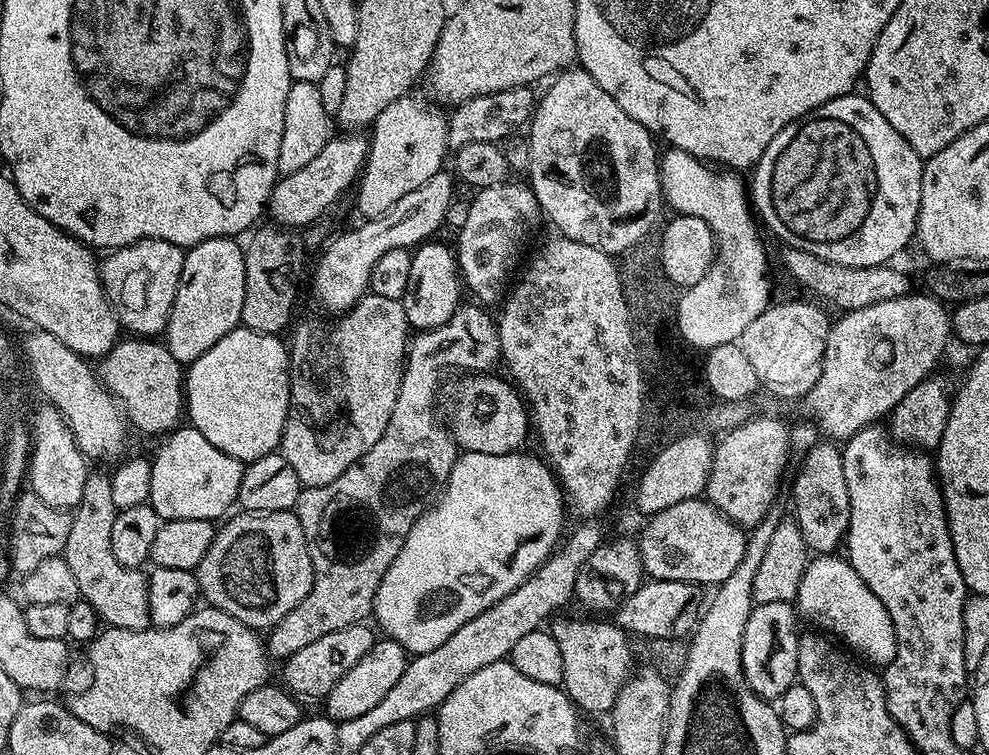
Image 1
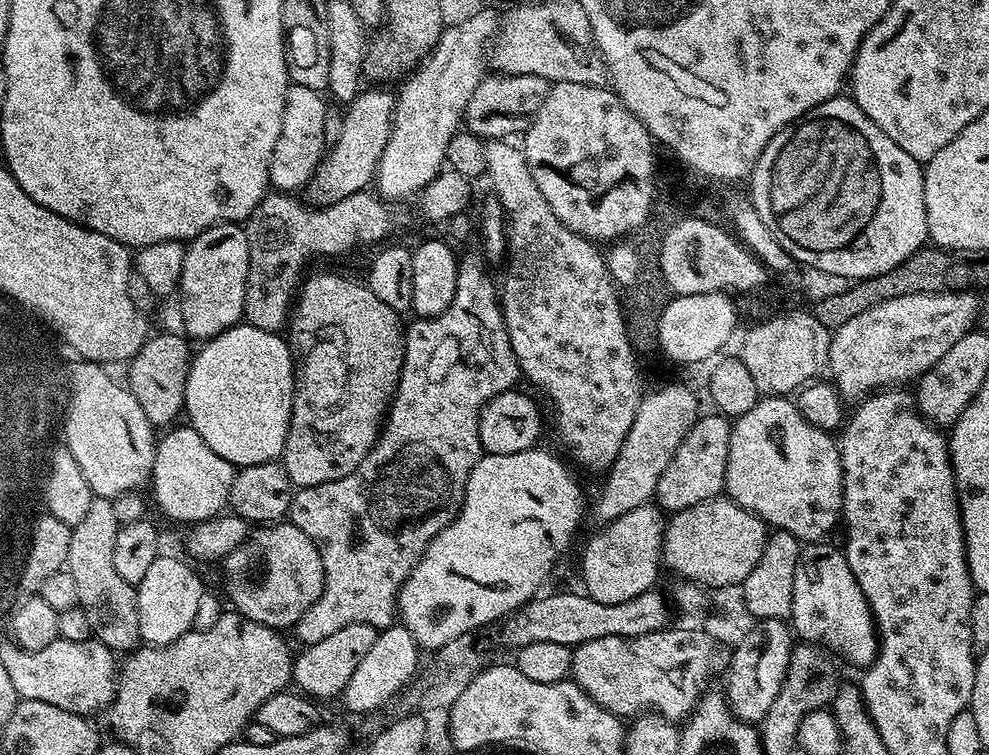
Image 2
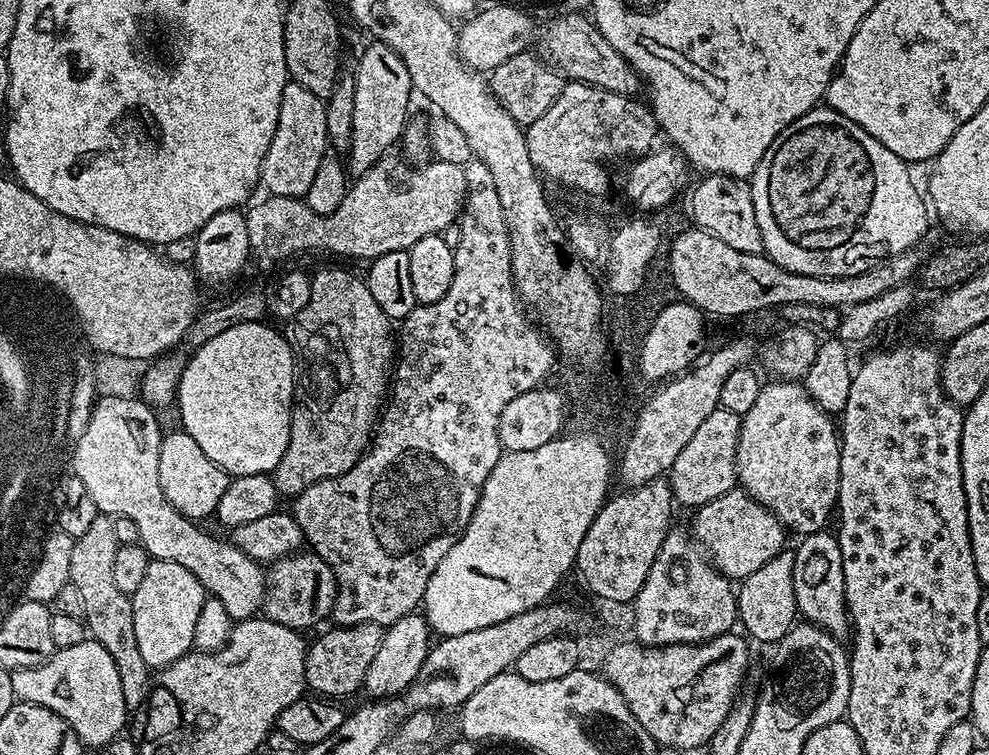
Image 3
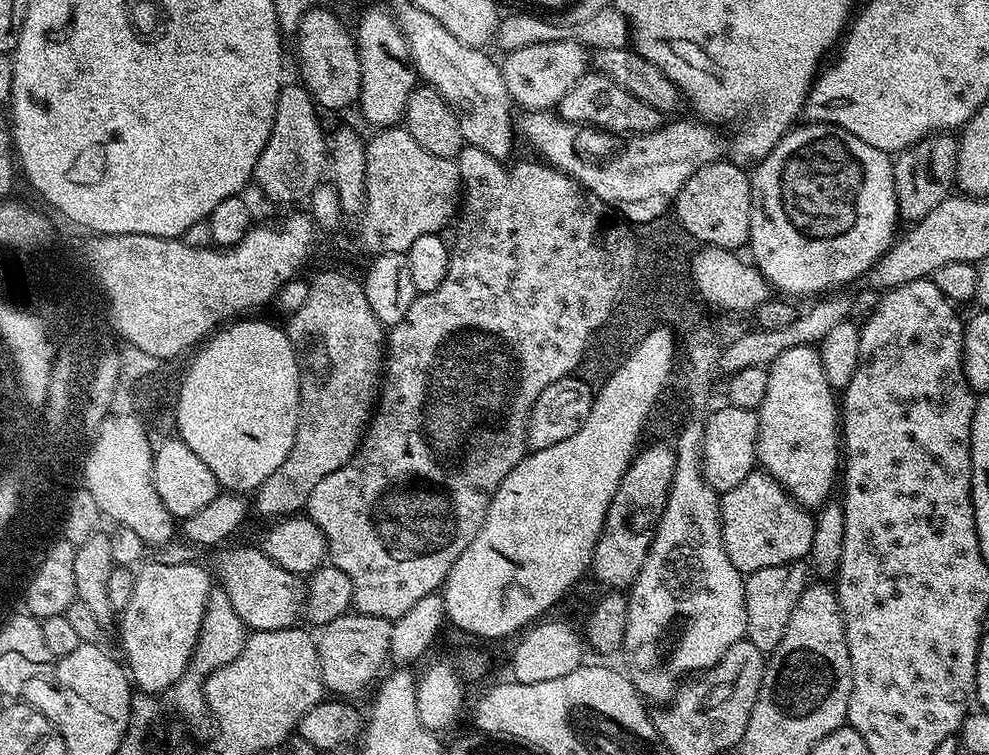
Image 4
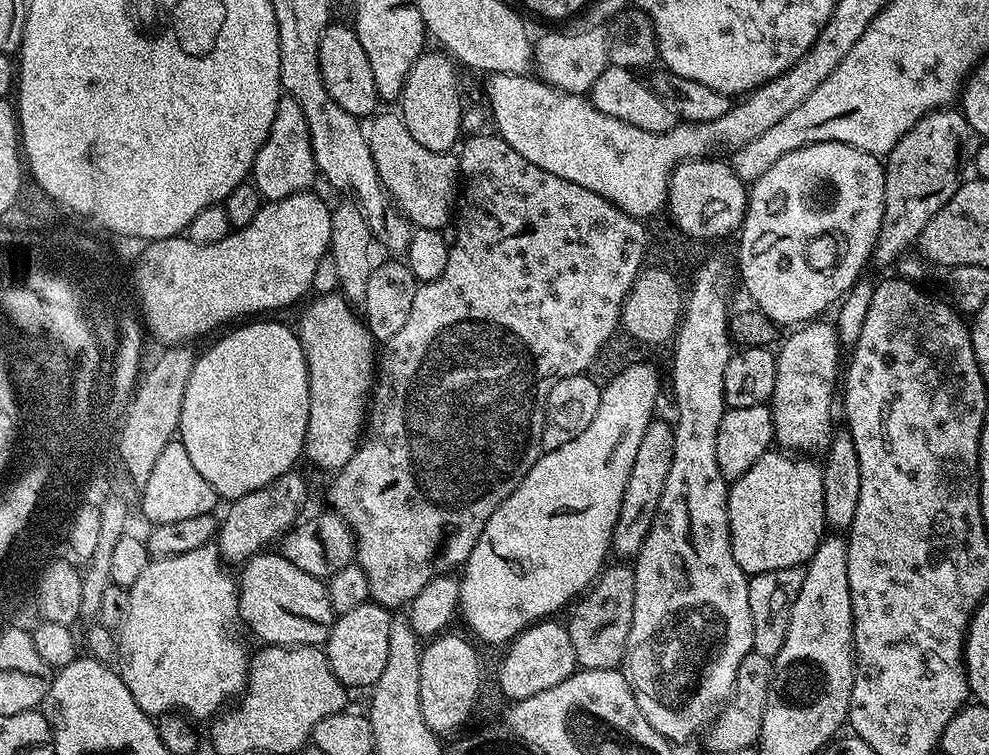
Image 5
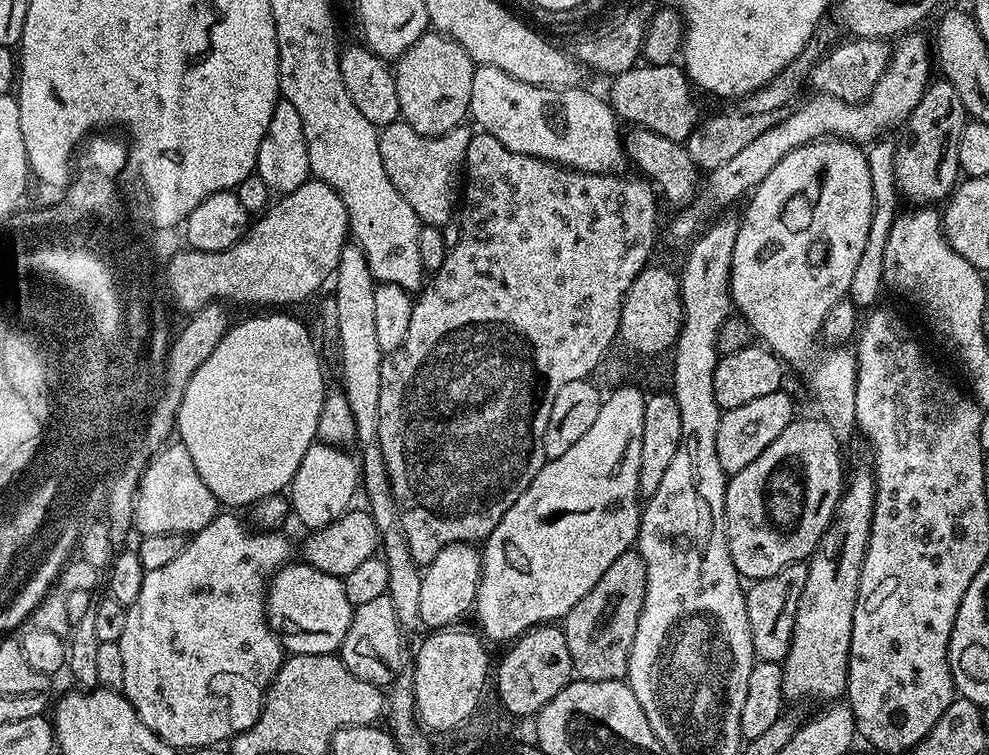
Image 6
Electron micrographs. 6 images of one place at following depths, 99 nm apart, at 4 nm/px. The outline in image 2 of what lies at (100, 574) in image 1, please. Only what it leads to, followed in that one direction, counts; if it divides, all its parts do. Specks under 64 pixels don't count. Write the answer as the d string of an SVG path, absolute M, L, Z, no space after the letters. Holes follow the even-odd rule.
M93 498L90 502L90 510L82 518L82 522L71 525L70 554L66 565L70 578L74 578L74 582L78 585L78 607L86 614L86 619L90 622L93 637L102 641L113 654L127 654L141 643L138 630L136 585L125 582L114 566L114 538L118 534L120 525L114 518L112 500Z

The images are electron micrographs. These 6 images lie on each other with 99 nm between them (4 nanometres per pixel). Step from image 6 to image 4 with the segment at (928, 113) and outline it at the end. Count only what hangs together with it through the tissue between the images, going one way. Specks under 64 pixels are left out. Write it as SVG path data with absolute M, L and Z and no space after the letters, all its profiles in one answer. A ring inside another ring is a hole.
M937 134L907 148L895 157L894 192L898 202L899 219L915 222L926 218L938 202L945 200L953 191L956 183L956 149L958 140L952 134Z

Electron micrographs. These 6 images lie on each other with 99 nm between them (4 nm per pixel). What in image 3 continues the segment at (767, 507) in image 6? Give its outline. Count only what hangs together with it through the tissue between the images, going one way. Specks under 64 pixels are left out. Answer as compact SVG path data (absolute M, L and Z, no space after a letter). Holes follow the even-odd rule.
M739 486L731 488L726 494L722 494L722 498L714 498L714 502L706 502L701 508L695 509L693 516L696 517L693 518L692 524L690 523L692 535L696 537L700 547L708 553L716 569L733 582L744 580L750 574L754 574L754 570L766 566L766 562L770 562L770 558L785 551L784 535L786 535L786 529L784 525L769 508L759 504L751 494Z

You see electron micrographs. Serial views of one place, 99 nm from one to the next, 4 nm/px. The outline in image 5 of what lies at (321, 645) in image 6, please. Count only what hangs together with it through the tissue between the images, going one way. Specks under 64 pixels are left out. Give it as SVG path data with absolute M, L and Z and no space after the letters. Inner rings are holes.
M264 550L249 557L239 569L241 570L241 572L238 572L240 619L243 627L247 631L249 628L260 639L259 643L264 646L269 644L323 645L328 639L334 619L327 583L314 574L306 574L306 570L298 570L298 566L294 566L294 562L287 560L279 551L270 551L272 550Z

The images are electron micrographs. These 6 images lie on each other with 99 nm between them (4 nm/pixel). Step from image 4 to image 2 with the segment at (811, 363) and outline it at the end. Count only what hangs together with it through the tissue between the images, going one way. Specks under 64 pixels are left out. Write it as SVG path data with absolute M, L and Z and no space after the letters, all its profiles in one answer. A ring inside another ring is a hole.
M765 395L756 401L746 414L735 417L730 434L730 454L726 458L726 478L724 479L724 492L729 500L733 500L738 506L750 510L765 524L776 530L783 530L794 534L801 542L820 542L824 536L837 523L842 520L842 509L844 507L844 471L840 465L840 450L837 441L827 431L811 425L810 422L799 412L797 405L787 395Z

